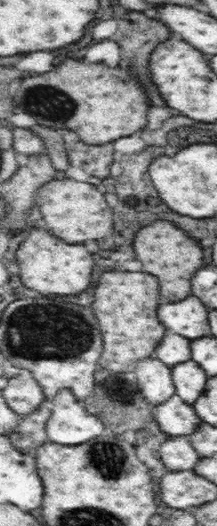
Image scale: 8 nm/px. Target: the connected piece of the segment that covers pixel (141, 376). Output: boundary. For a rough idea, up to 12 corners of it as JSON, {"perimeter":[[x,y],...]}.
{"perimeter":[[156,356],[133,372],[149,405],[176,394],[171,368]]}

